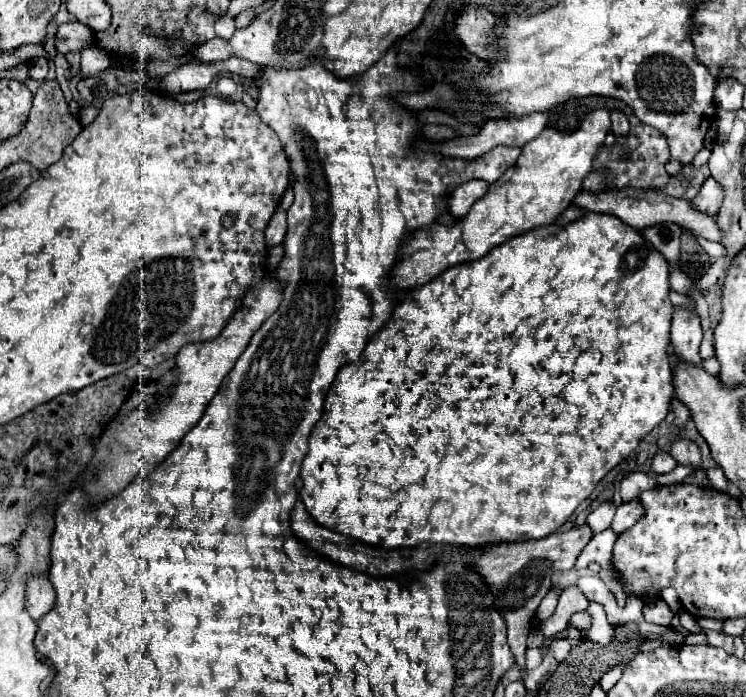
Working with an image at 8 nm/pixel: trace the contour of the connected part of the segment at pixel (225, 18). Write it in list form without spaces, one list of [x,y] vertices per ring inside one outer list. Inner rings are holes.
[[[228,10],[226,14],[222,14],[220,20],[216,20],[216,24],[214,24],[216,36],[220,36],[220,38],[230,38],[230,36],[234,34],[236,28],[234,28],[234,20],[230,20],[230,18],[234,18],[232,10]]]

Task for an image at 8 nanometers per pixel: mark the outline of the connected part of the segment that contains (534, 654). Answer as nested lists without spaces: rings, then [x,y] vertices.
[[[528,648],[526,650],[526,668],[534,670],[542,664],[542,652],[538,648]]]

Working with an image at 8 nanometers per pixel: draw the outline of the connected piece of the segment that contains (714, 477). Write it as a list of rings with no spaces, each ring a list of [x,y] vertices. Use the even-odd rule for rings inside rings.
[[[716,466],[716,468],[710,468],[708,470],[708,480],[710,480],[710,484],[712,484],[712,488],[716,488],[716,490],[720,490],[720,492],[726,492],[726,488],[728,488],[728,478],[724,476],[724,472]]]

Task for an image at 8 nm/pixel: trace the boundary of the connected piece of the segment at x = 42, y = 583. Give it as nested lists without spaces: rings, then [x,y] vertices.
[[[28,574],[26,578],[26,608],[28,614],[38,620],[54,606],[56,594],[46,574]]]

